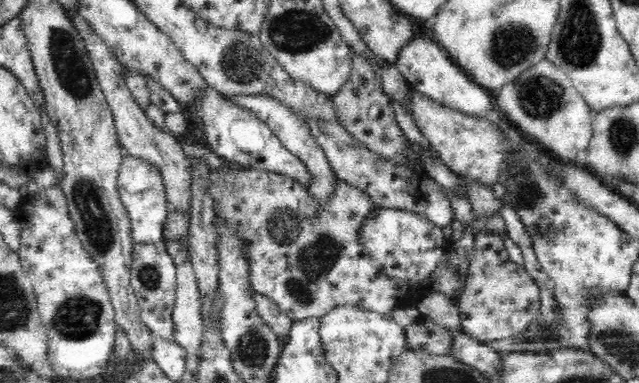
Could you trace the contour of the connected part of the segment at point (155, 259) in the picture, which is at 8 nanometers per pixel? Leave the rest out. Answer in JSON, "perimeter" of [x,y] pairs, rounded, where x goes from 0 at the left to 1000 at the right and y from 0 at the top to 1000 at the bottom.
{"perimeter":[[[258,629],[244,637],[213,632],[207,650],[203,742],[216,781],[221,838],[233,856],[238,880],[269,890],[272,880],[271,804],[277,721],[271,674],[264,668]]]}

